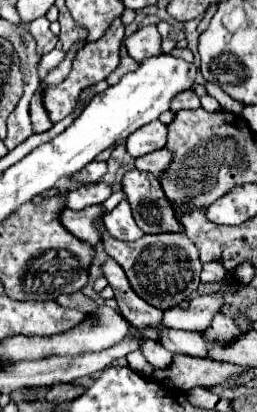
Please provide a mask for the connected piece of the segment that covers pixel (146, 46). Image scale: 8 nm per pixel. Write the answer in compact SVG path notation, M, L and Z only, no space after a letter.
M144 26L124 40L128 54L140 64L148 56L162 54L162 36L156 26Z

